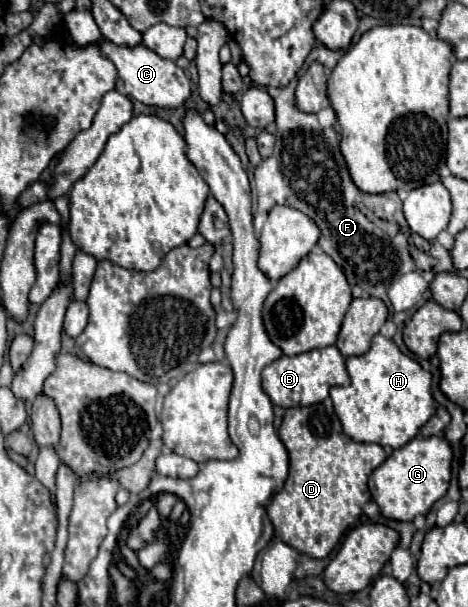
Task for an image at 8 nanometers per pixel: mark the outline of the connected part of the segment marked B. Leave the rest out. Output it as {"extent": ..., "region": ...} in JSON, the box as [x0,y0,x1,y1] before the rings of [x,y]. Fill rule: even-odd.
{"extent":[263,345,351,409],"region":[[[333,345],[325,349],[313,349],[295,357],[283,355],[263,369],[263,391],[269,395],[273,405],[285,409],[321,403],[329,397],[329,389],[333,385],[349,385],[349,381],[351,379],[345,369],[345,357]]]}

